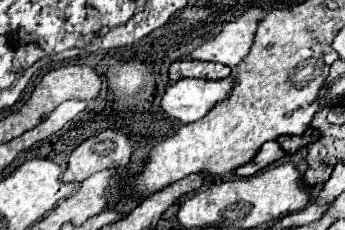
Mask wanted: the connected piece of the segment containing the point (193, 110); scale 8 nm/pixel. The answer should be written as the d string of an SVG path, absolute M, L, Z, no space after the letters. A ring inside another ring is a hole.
M233 76L225 80L197 80L183 78L171 82L161 96L161 108L169 118L175 118L183 124L197 122L215 106L215 102L227 98L231 90Z

